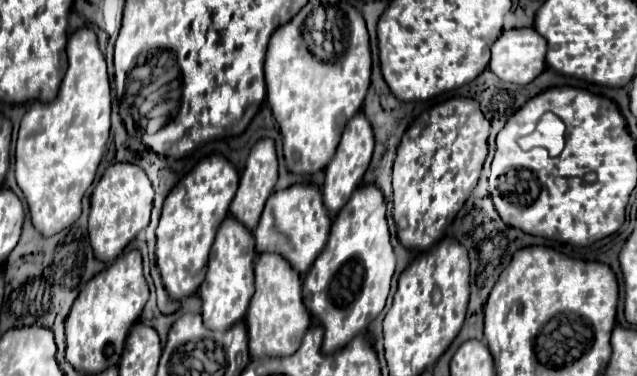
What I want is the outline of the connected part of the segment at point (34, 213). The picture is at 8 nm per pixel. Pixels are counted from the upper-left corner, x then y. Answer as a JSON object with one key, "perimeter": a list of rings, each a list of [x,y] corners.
{"perimeter":[[[90,28],[74,32],[66,54],[68,70],[58,98],[50,104],[28,104],[16,142],[16,180],[26,198],[30,220],[44,238],[58,234],[80,218],[82,196],[94,182],[110,134],[110,82],[96,34]]]}

